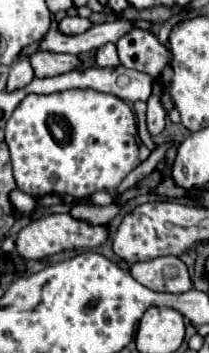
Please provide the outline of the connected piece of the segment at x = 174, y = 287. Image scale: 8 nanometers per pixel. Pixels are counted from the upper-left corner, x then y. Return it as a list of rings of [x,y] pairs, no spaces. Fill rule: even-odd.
[[[173,255],[155,257],[151,261],[137,261],[129,265],[129,273],[135,281],[155,291],[185,293],[193,287],[185,263]]]

